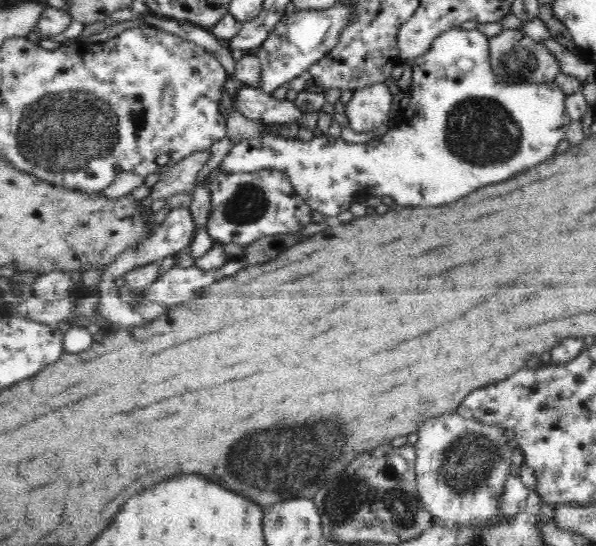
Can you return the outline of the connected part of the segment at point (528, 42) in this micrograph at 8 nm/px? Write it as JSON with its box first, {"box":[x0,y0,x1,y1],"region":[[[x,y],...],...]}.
{"box":[488,29,562,86],"region":[[[504,29],[488,39],[490,66],[498,80],[506,85],[521,86],[526,82],[542,84],[554,81],[562,72],[558,59],[543,45],[530,38],[522,29]]]}

